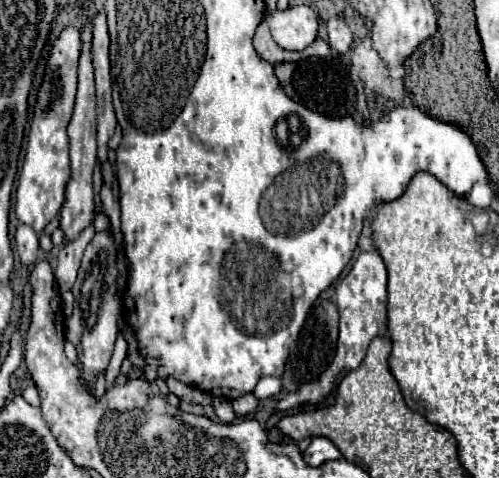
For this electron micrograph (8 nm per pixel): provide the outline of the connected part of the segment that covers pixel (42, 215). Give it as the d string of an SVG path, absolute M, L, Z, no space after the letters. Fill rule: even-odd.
M66 26L50 48L44 64L44 78L36 92L26 156L16 190L16 216L22 224L28 224L34 230L44 230L44 226L58 216L58 210L64 204L64 188L70 178L66 126L70 122L76 96L76 68L80 46L80 32L74 26Z

